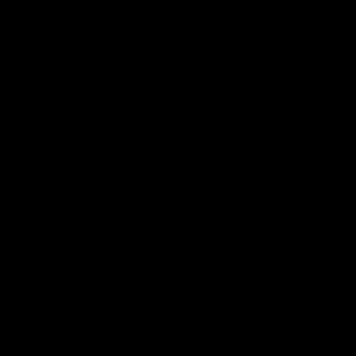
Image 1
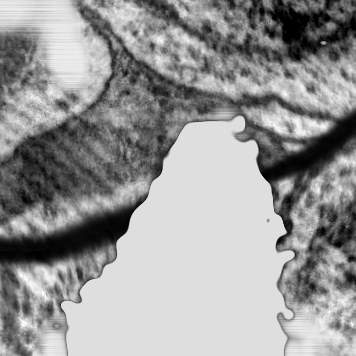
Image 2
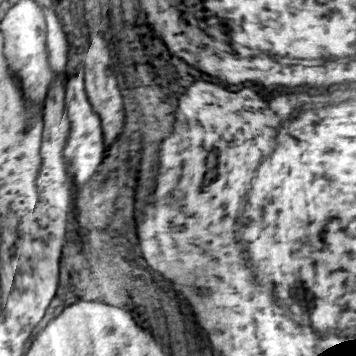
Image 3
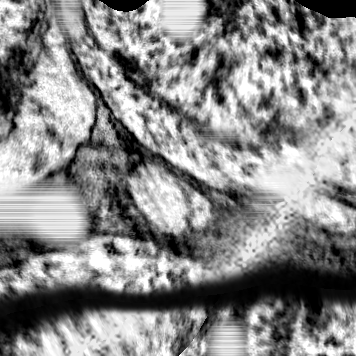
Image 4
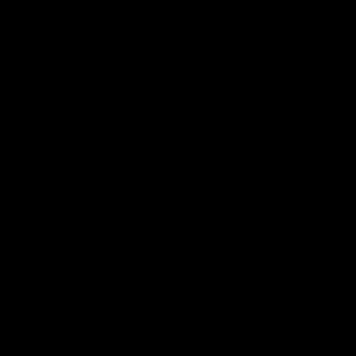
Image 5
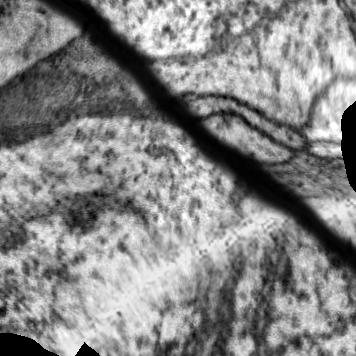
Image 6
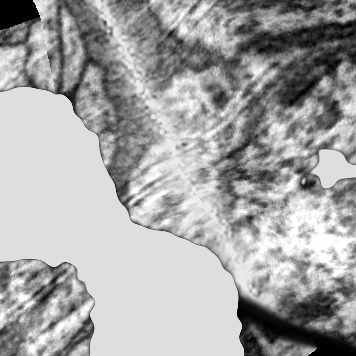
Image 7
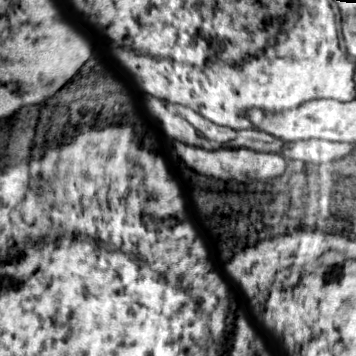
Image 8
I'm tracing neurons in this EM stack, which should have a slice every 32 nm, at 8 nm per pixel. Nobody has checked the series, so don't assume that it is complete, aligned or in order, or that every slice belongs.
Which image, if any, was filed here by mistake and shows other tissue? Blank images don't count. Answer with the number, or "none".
none

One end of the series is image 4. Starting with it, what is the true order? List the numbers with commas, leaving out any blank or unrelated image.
4, 6, 2, 3, 8, 7

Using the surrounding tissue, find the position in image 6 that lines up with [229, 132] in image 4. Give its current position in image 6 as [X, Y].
[185, 55]

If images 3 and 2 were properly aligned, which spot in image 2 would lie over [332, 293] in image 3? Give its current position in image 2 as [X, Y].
[42, 287]

